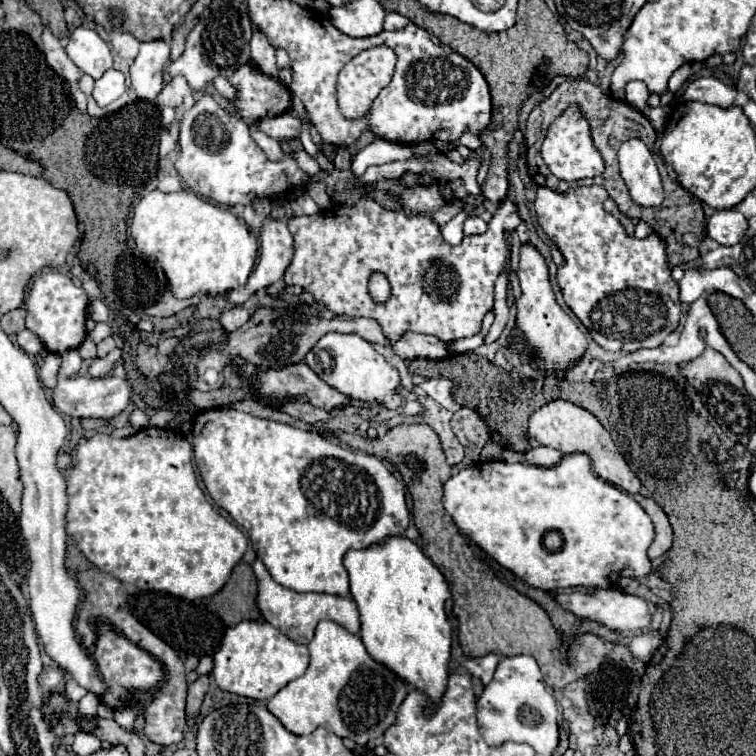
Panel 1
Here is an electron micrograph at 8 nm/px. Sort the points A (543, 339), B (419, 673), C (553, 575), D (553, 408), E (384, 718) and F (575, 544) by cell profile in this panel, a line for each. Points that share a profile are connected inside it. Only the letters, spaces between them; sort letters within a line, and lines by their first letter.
A
B
C F
D
E

